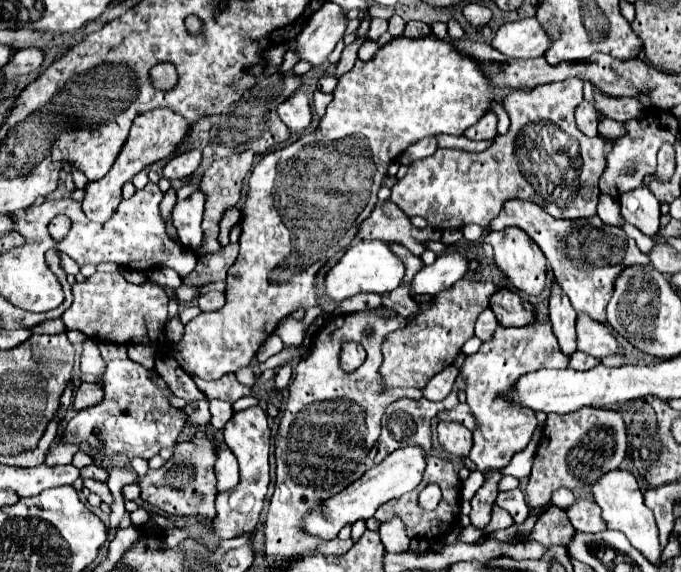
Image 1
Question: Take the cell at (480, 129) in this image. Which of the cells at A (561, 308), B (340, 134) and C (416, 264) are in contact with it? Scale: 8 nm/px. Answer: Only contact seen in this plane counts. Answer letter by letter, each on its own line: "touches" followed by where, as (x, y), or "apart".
A: apart
B: touches (476, 121)
C: apart

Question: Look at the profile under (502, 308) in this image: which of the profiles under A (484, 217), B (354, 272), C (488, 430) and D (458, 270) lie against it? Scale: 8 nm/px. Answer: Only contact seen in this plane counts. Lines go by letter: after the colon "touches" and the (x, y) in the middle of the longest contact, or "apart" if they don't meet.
A: apart
B: apart
C: touches (517, 326)
D: apart

